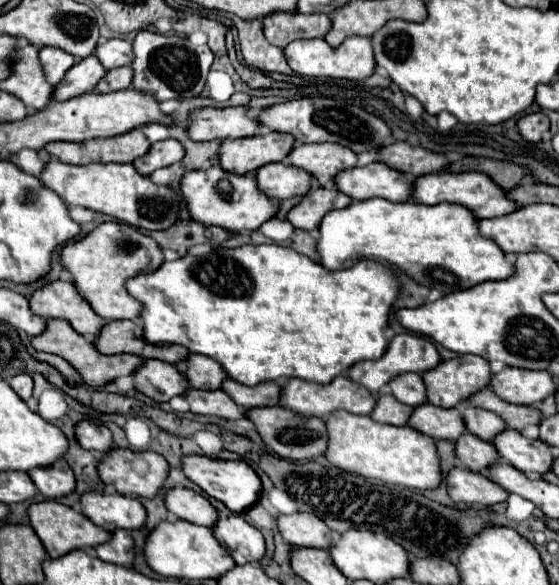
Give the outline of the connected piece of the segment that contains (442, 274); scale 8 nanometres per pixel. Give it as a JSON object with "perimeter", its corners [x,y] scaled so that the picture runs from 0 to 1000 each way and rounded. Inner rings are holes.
{"perimeter":[[[676,337],[633,344],[626,354],[590,361],[576,374],[569,432],[576,443],[572,450],[594,463],[623,460],[651,439],[680,443],[712,456],[730,474],[741,474],[741,480],[798,501],[919,470],[919,453],[905,443],[905,432],[884,409],[855,395],[852,368],[830,350],[812,347],[701,347]]]}

